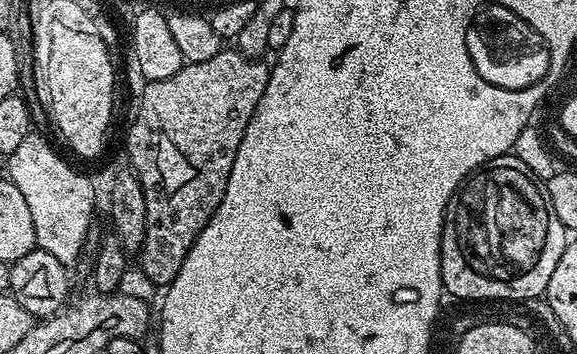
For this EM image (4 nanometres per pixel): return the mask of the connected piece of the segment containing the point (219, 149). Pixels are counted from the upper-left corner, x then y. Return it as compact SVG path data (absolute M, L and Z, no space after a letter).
M223 47L212 59L204 59L204 63L186 63L183 64L172 79L160 79L159 81L146 81L142 89L142 102L138 105L138 114L134 117L134 122L130 125L130 130L126 133L126 157L130 160L129 168L140 179L140 187L144 191L144 207L146 208L146 244L140 250L140 267L148 279L152 279L155 287L165 287L176 279L192 243L204 231L208 219L220 207L220 199L224 199L224 191L228 187L228 175L232 171L232 163L236 159L236 151L240 151L240 139L244 139L244 131L256 111L256 103L260 103L260 95L264 95L264 87L268 87L271 66L265 65L265 60L246 57L239 53L237 48Z

